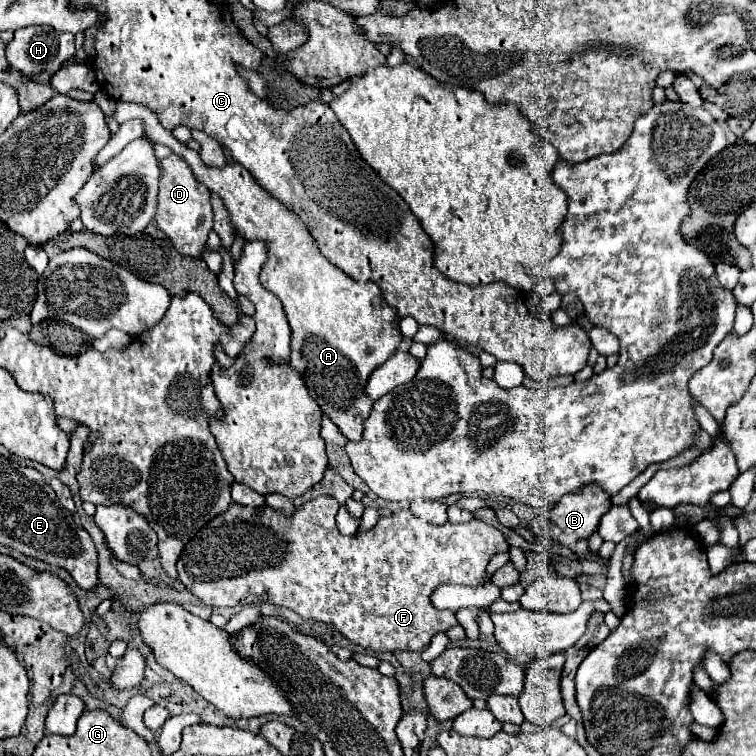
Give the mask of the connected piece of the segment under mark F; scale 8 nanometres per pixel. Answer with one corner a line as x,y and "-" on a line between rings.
317,497
301,507
297,507
295,515
287,517
283,515
281,511
275,511
267,505
259,507
259,509
253,509
253,507
243,507
243,505
237,505
237,503
231,503
229,509
219,515
217,519
213,519
211,523
207,523
183,549
179,561
177,561
177,573
179,573
179,581
187,587
189,593
193,593
197,599
201,599
205,605
209,607
235,607
235,605
243,605
243,603
275,603
279,607
287,607
287,609
293,609
295,613
299,613
301,617
305,619
315,619
315,621
323,621
323,623
331,623
335,625
351,643
355,645
361,645
365,649
371,649
371,651
397,651
397,649
407,649
407,651
419,651
423,647
429,645
431,637
435,633
441,633
441,631
447,631
449,627
455,627
457,625
457,619
455,619
455,613
453,611
439,611
433,607
429,595
433,593
433,589
441,583
457,583
457,585
483,585
483,575
485,575
485,565
489,563
489,559
495,555
495,553
503,553
503,551
509,551
509,543
505,539
505,535
483,523
483,521
477,521
477,519
471,519
469,523
445,523
445,525
431,525
427,521
421,521
417,519
411,511
399,511
391,517
381,517
377,521
377,525
369,531
365,531
363,535
351,535
351,537
345,537
337,531
337,525
335,525
335,515
337,515
337,509
339,509
339,503
333,499
333,497

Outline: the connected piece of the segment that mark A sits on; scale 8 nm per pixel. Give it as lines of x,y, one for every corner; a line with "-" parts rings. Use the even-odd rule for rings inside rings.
227,165
221,169
207,169
197,171
197,179
209,189
215,191
225,209
229,211
231,225
235,229
235,235
245,241
257,241
263,239
267,243
267,261
265,267
259,273
261,285
275,293
285,309
287,323
291,327
291,365
295,371
301,373
311,397
317,401
317,405
323,409
323,413
329,415
329,419
339,427
339,431
349,441
361,441
363,431
363,419
369,415
373,401
365,395
365,383
375,367
385,363
401,343
401,331
397,327
397,315
395,309
389,307
375,283
357,283
355,279
349,279
339,267
329,263
313,243
313,237
309,235
309,229
301,221
301,217
295,217
291,211
287,211
281,203
277,203
249,173
243,165

